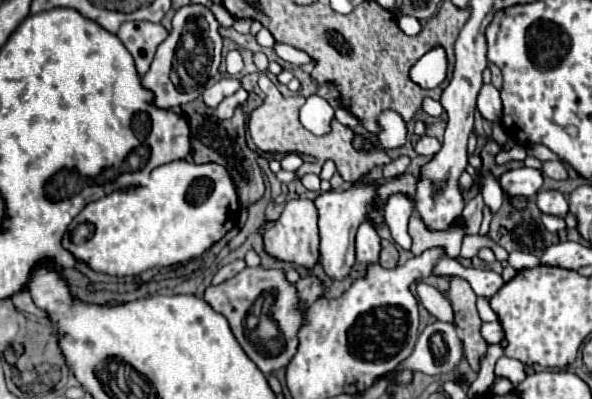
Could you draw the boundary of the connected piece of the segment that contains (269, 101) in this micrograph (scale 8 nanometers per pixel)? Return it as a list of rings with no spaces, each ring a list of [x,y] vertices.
[[[255,53],[255,65],[259,67],[261,75],[259,75],[259,89],[265,93],[263,105],[257,107],[247,121],[249,127],[249,135],[253,139],[253,143],[265,151],[265,153],[275,153],[275,155],[289,155],[289,153],[297,153],[297,155],[309,155],[315,157],[317,165],[323,165],[327,159],[331,159],[337,165],[339,175],[343,177],[345,183],[357,183],[359,179],[363,179],[365,175],[371,173],[373,167],[377,165],[387,165],[393,159],[385,153],[385,151],[355,151],[351,147],[351,137],[353,131],[345,125],[341,125],[339,121],[331,121],[331,131],[327,135],[313,135],[311,131],[307,131],[301,121],[299,121],[299,109],[305,103],[305,99],[301,95],[295,97],[283,97],[277,87],[269,81],[269,77],[263,73],[269,65],[267,57],[263,53]]]

